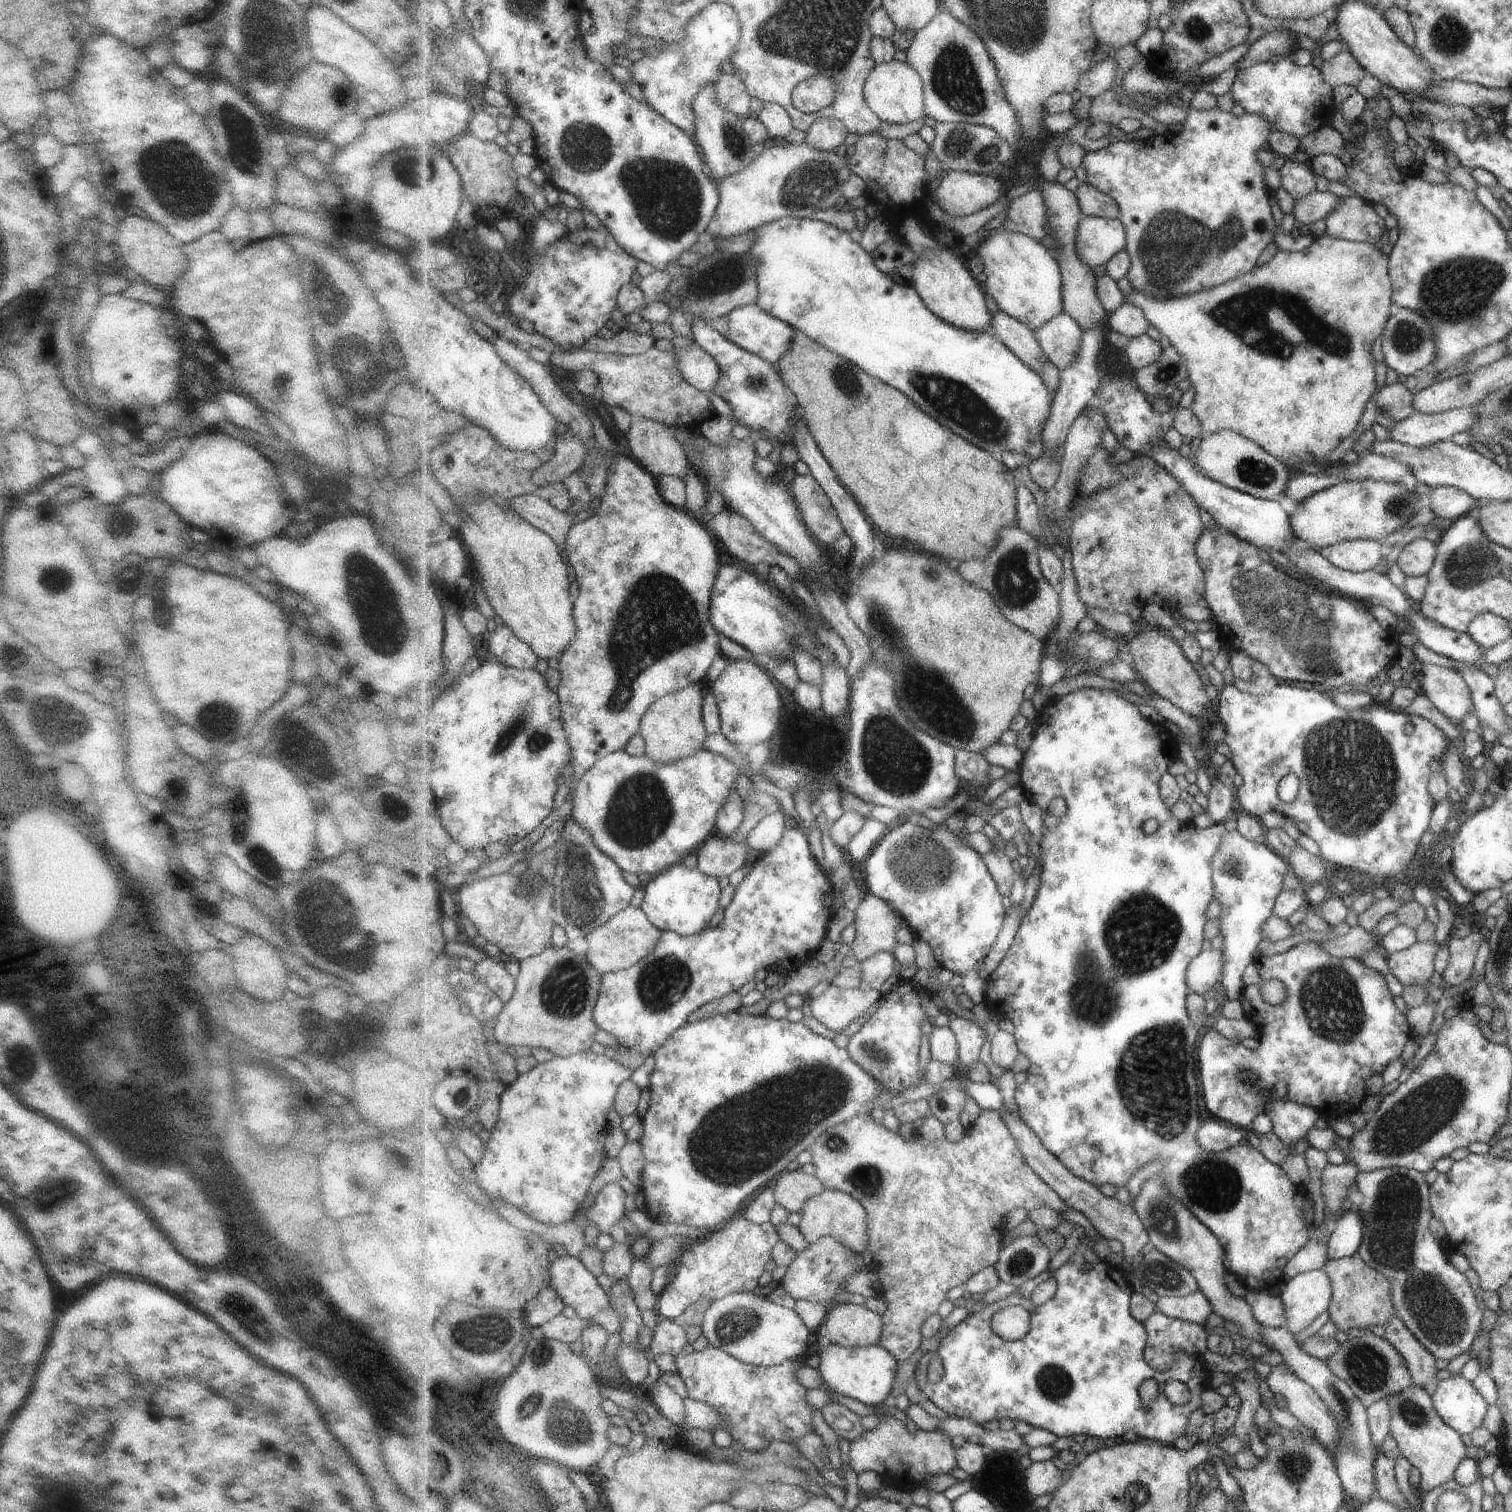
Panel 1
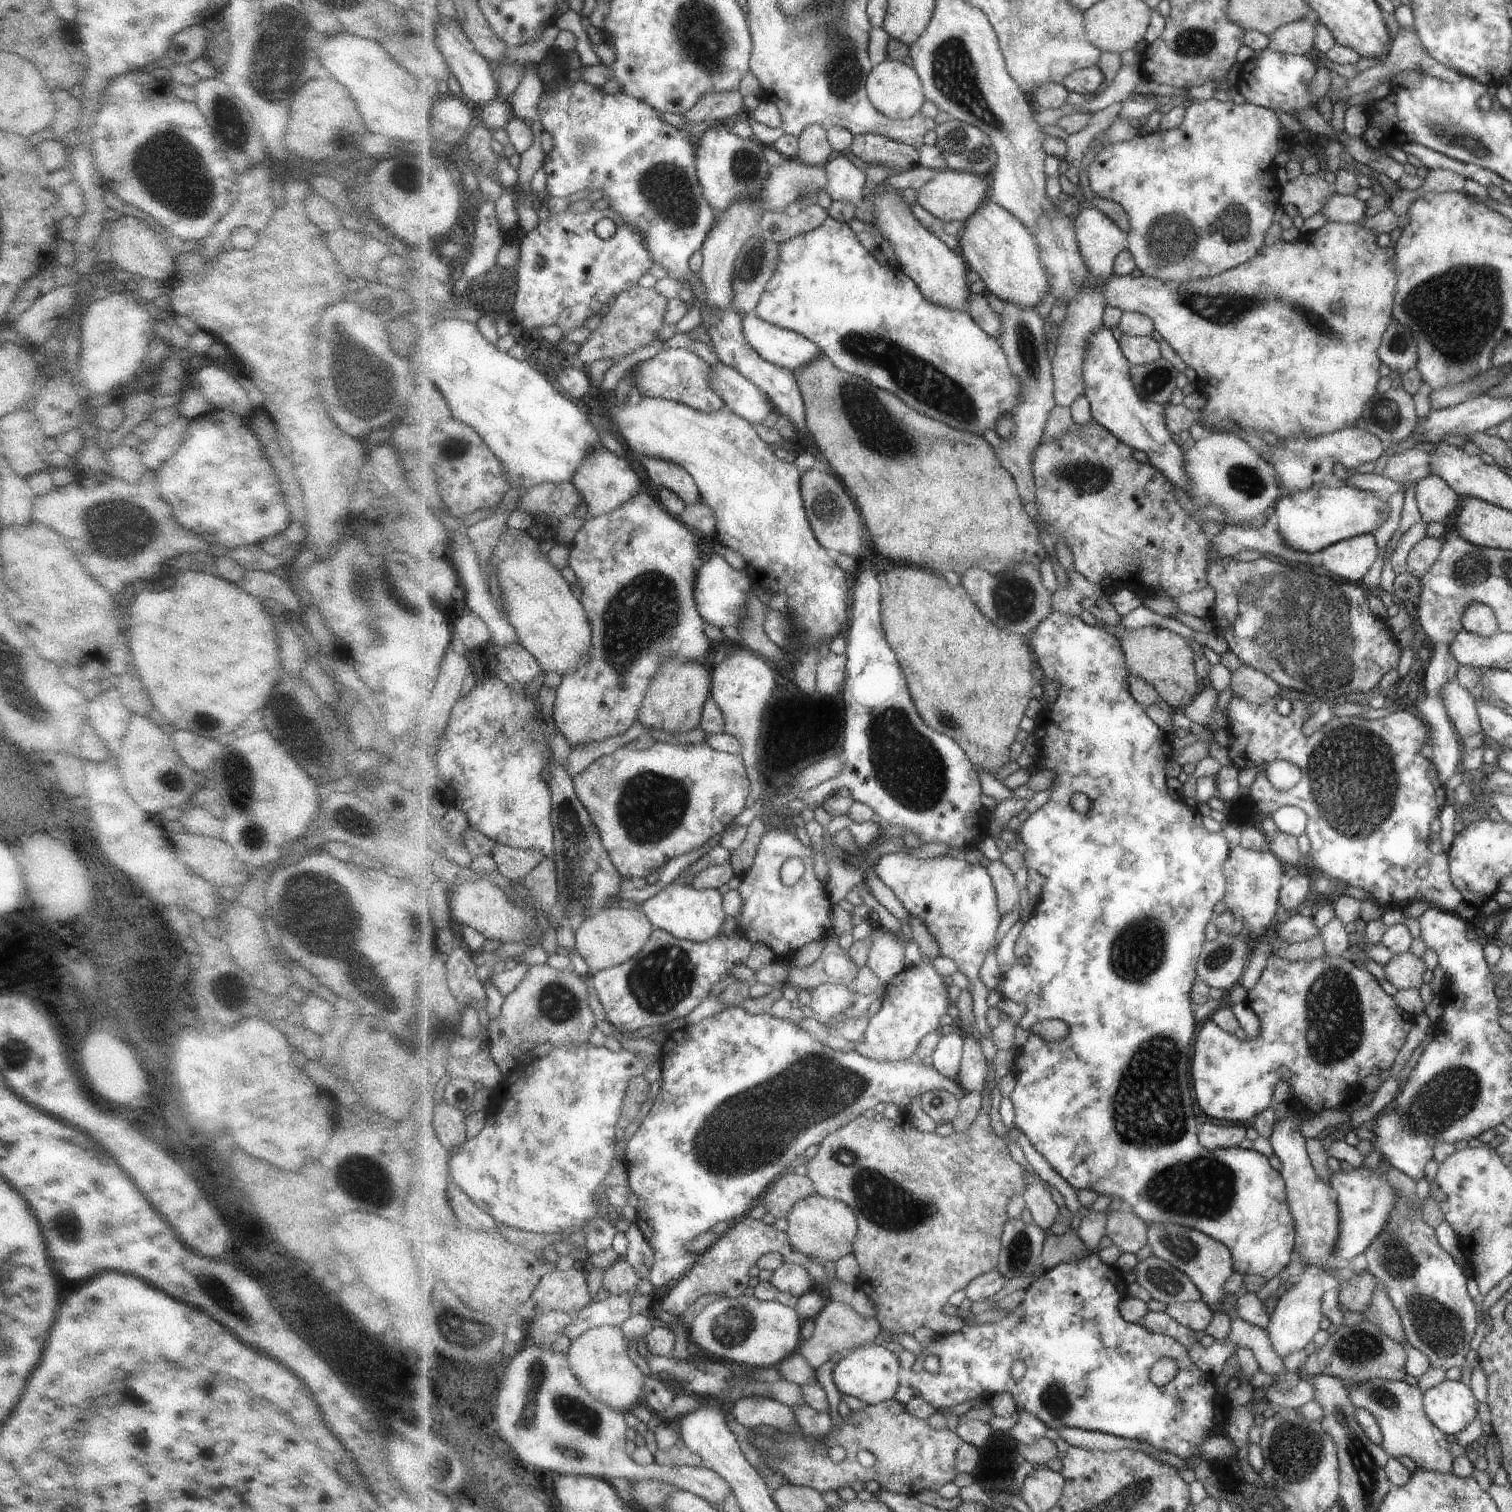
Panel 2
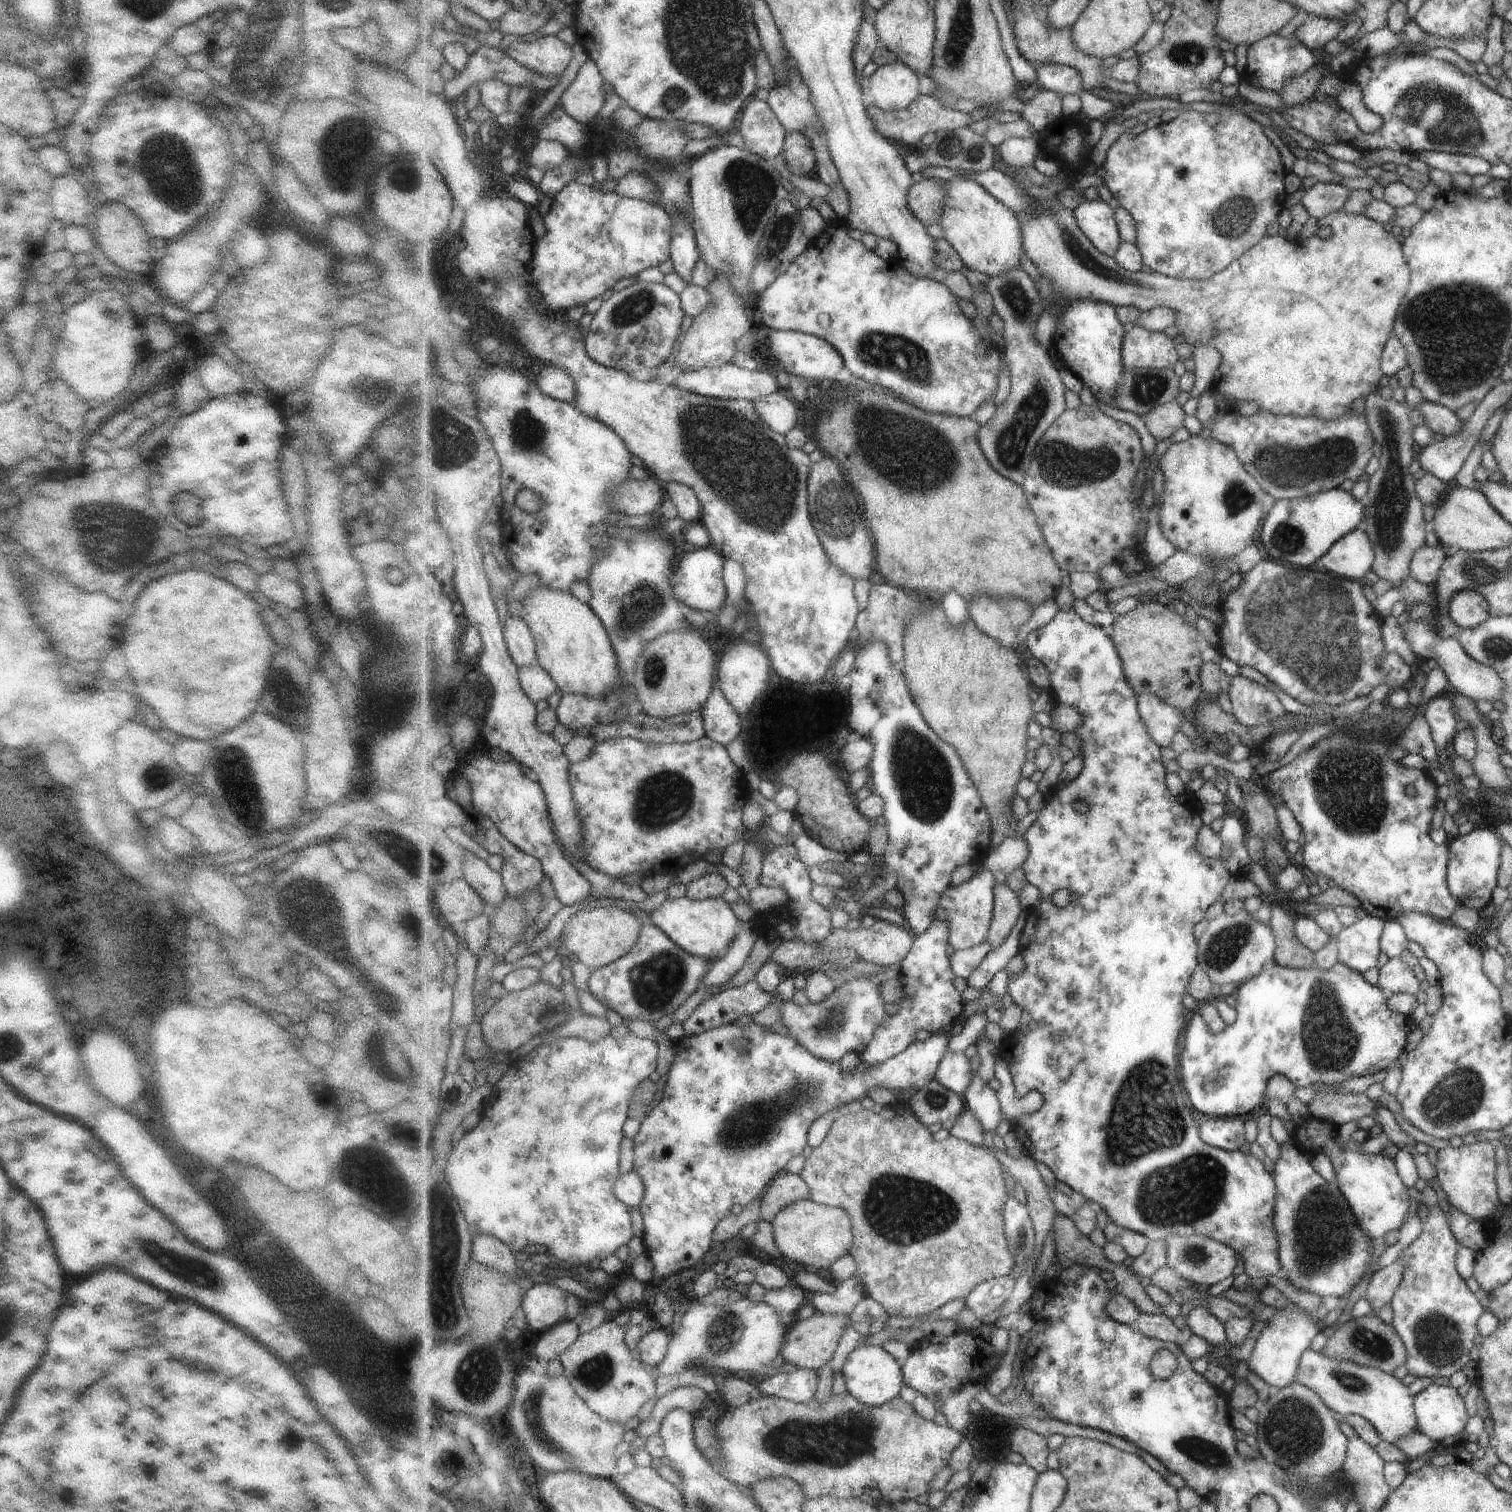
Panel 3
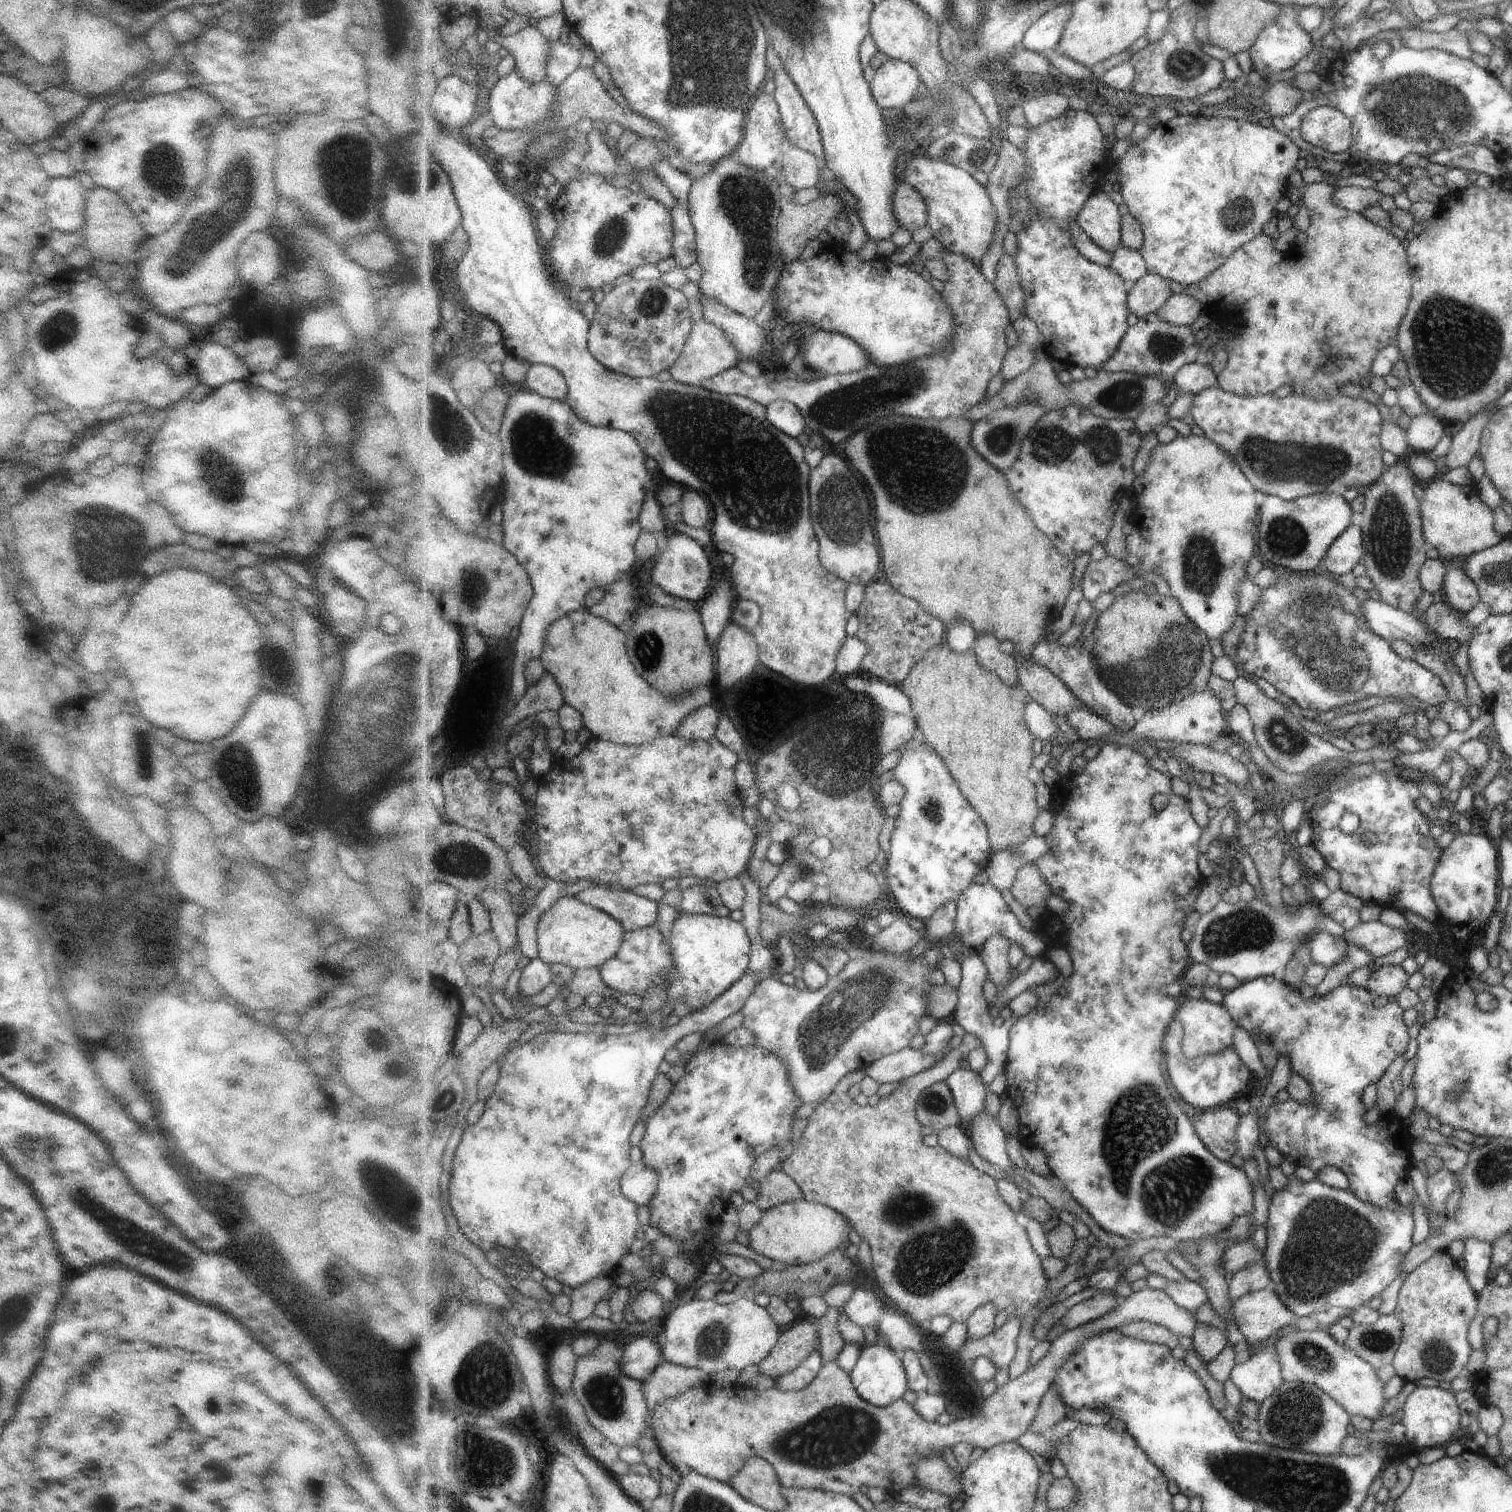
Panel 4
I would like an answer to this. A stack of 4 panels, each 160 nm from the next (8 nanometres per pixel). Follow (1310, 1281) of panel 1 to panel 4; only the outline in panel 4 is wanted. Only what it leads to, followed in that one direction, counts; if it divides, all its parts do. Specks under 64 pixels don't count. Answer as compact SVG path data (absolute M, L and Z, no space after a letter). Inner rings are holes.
M1274 1344L1252 1353L1242 1364L1234 1365L1231 1379L1251 1400L1260 1403L1285 1382L1280 1358Z

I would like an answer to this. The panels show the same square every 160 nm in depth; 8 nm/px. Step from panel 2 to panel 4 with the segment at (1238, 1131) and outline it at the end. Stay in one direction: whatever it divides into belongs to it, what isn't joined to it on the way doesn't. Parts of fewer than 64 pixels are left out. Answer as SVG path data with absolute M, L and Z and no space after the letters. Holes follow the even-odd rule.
M1233 1107L1211 1108L1202 1112L1197 1120L1197 1134L1217 1158L1231 1160L1238 1152L1236 1134L1241 1117Z

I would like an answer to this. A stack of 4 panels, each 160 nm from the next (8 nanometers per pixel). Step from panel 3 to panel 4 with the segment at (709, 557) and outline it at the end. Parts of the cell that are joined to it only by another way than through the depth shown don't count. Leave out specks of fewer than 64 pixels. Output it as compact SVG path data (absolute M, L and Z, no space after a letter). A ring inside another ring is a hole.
M669 530L662 538L661 550L655 558L651 571L652 582L666 594L686 599L695 605L707 597L707 590L713 582L713 566L699 542L679 532Z

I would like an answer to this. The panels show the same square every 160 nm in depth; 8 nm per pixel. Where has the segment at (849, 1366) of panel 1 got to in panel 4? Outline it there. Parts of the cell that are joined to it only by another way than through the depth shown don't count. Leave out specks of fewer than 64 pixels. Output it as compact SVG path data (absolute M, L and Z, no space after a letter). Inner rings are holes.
M873 1345L859 1352L857 1362L851 1369L852 1383L857 1392L870 1403L884 1407L900 1399L908 1388L908 1376L903 1360L899 1360L893 1348L884 1345Z

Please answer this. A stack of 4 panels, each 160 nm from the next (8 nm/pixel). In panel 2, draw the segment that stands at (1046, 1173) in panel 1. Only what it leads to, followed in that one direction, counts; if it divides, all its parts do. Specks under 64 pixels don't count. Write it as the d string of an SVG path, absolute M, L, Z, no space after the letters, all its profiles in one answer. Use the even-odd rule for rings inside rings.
M1126 1207L1116 1211L1108 1211L1106 1208L1104 1210L1108 1218L1108 1236L1113 1244L1117 1245L1123 1252L1135 1254L1149 1244L1149 1224L1138 1214Z

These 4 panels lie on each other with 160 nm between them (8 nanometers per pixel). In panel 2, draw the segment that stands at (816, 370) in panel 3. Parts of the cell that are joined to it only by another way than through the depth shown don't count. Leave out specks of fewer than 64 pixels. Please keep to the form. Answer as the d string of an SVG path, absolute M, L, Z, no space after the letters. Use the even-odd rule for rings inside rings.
M753 314L742 319L746 341L761 358L780 367L796 371L819 359L822 350L801 333L765 322Z

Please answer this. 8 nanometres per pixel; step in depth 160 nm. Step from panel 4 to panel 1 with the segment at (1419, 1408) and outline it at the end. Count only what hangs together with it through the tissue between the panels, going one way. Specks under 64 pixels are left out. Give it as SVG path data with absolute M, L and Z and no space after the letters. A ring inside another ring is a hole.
M1460 1374L1439 1381L1430 1399L1440 1420L1460 1435L1482 1425L1488 1405Z

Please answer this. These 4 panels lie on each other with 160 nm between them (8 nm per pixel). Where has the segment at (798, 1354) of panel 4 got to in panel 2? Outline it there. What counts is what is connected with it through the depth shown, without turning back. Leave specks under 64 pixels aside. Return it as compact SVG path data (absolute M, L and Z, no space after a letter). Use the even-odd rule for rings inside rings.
M829 1301L813 1319L813 1322L814 1332L811 1338L802 1340L797 1353L804 1357L807 1364L815 1370L823 1366L837 1352L844 1355L861 1345L873 1342L882 1331L880 1320L876 1316L865 1317L849 1304L840 1301Z

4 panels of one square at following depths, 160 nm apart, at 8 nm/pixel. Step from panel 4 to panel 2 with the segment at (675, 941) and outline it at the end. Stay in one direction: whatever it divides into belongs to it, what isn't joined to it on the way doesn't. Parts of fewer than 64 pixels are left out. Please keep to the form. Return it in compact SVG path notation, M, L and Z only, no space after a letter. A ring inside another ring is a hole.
M681 878L673 880L656 895L644 901L640 908L649 917L656 929L669 931L673 936L693 942L705 942L719 935L725 922L724 896L717 889L698 889L692 884L682 883Z

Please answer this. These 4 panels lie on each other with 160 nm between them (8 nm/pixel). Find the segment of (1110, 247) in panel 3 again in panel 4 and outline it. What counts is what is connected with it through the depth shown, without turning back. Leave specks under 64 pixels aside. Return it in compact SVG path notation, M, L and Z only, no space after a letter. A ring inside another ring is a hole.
M1097 190L1076 221L1099 246L1115 252L1122 241L1122 220L1119 206L1107 193Z

